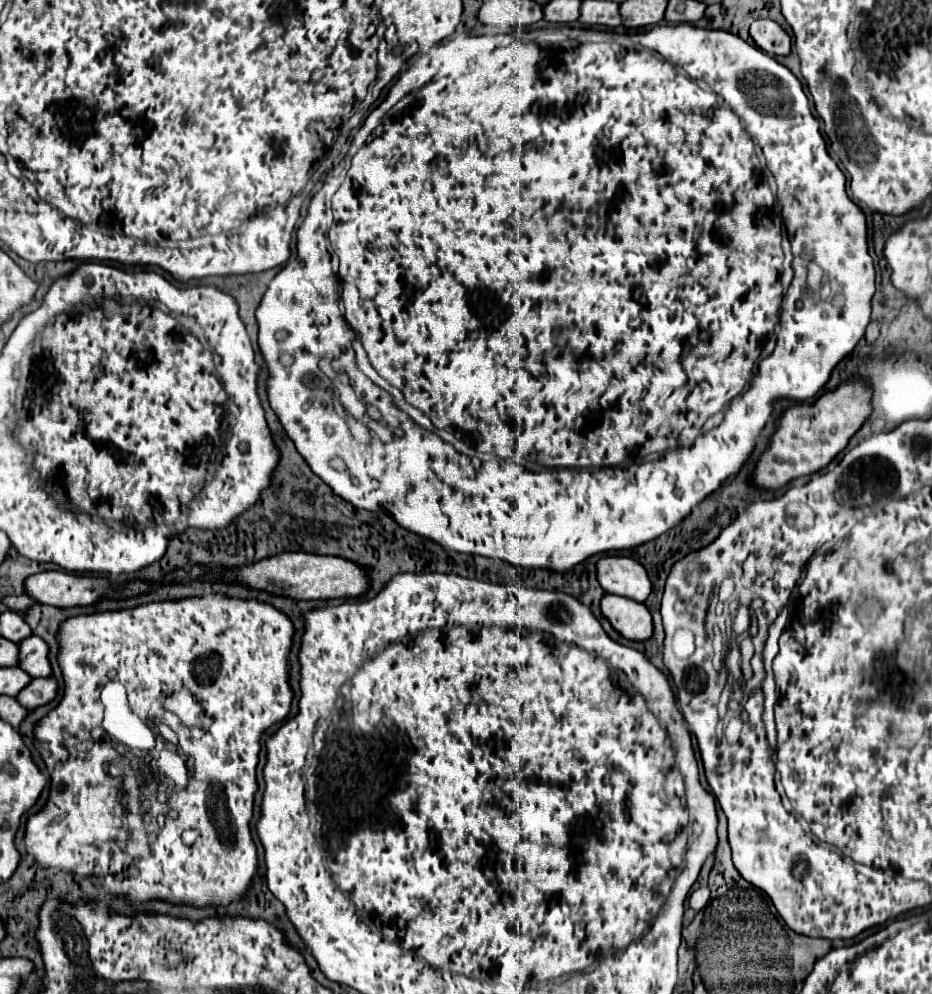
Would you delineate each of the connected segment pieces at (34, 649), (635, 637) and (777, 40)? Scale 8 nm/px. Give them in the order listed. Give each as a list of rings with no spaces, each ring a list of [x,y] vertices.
[[[28,637],[20,643],[20,667],[30,677],[50,677],[52,667],[48,659],[48,645],[42,637]]]
[[[604,595],[600,609],[622,637],[630,641],[646,641],[652,637],[652,615],[644,603],[618,595]]]
[[[756,19],[750,27],[750,37],[768,55],[788,55],[790,53],[788,33],[772,19]]]

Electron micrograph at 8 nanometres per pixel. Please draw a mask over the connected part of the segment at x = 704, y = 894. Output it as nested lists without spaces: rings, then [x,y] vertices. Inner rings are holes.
[[[698,887],[692,895],[690,895],[690,907],[694,909],[696,913],[705,908],[711,900],[711,893],[708,887]]]

